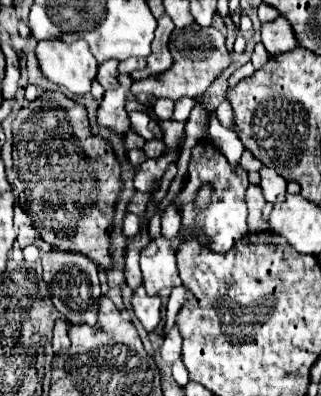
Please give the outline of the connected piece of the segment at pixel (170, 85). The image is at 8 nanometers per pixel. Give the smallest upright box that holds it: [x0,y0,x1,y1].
[131,24,231,100]

